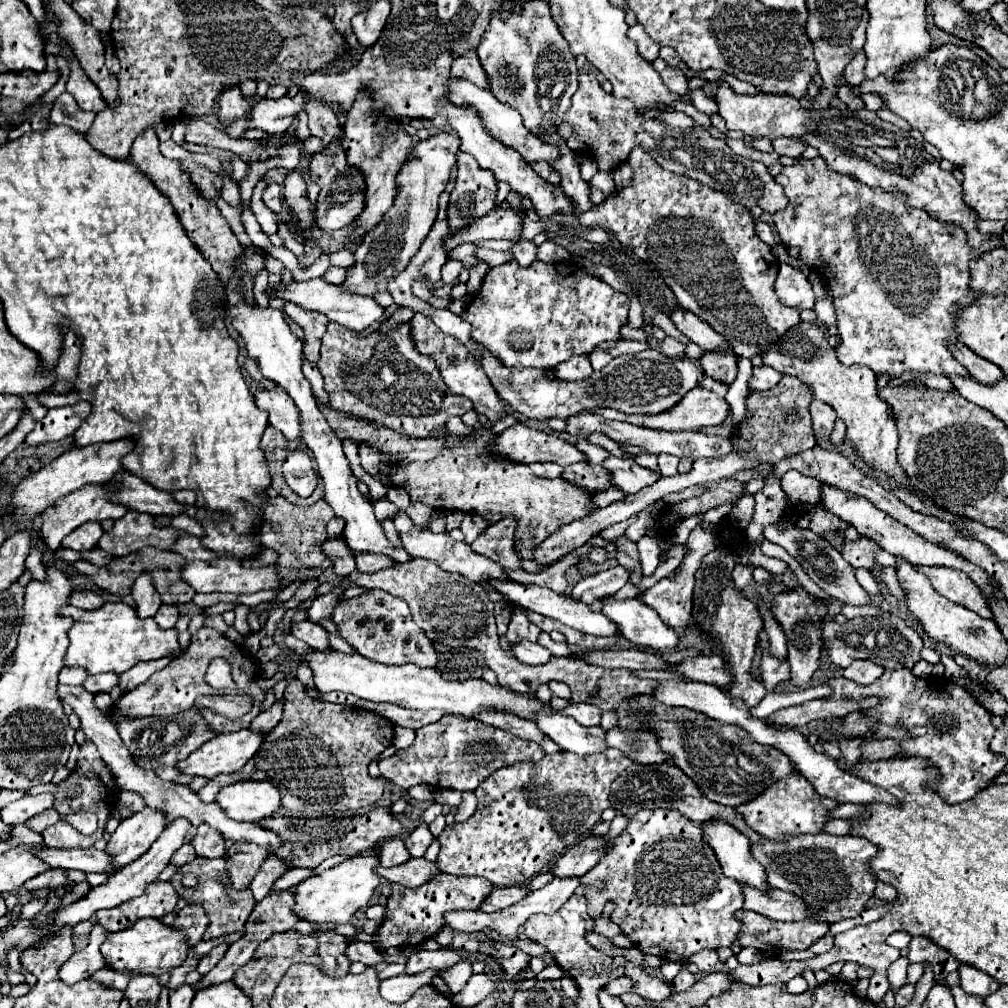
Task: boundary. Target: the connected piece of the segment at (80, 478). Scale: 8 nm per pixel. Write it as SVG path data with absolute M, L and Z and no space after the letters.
M124 438L124 440L92 444L92 446L84 446L84 448L72 448L70 452L64 452L62 456L58 456L50 464L42 466L36 474L24 478L18 484L18 488L14 492L14 502L12 502L14 514L28 518L28 516L34 516L38 512L44 512L46 508L56 504L58 498L64 498L66 494L76 492L86 484L110 482L112 476L116 472L120 472L120 458L126 456L128 452L132 452L134 446L136 446L136 440Z

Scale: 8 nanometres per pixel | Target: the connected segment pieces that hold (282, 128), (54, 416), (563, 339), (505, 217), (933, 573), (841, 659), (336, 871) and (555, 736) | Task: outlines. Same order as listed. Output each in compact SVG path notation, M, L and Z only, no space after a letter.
M298 94L296 98L284 96L280 100L264 98L250 112L252 116L250 128L260 128L268 134L284 134L292 126L298 112L302 110L302 104L304 104L302 94Z
M86 400L74 404L74 406L64 406L64 408L50 408L46 418L36 424L36 428L26 436L28 444L44 444L44 442L54 442L54 440L64 440L80 428L80 424L88 418L88 412L92 410L92 404Z
M536 260L528 268L512 262L490 268L484 278L484 286L464 310L462 318L472 324L472 338L484 344L502 360L502 364L510 368L554 368L574 354L590 354L600 342L618 340L618 330L628 320L628 308L630 300L624 292L618 292L600 278L586 274L580 266L572 262L546 264Z
M496 208L486 216L478 218L472 226L462 232L444 238L444 246L452 248L462 242L482 242L482 240L518 240L524 228L526 210L524 208Z
M916 566L916 570L922 572L932 582L936 592L948 600L974 610L982 618L992 618L992 610L988 608L984 596L980 596L978 586L964 572L944 566Z
M894 614L884 616L866 616L866 618L854 618L846 620L844 624L838 622L824 622L822 624L822 646L826 648L826 654L830 662L836 666L850 666L854 660L872 660L886 670L894 668L912 668L920 660L920 648L922 638L914 628L910 628L904 620L900 620Z
M352 856L342 864L328 868L296 886L296 906L294 912L302 920L310 920L316 924L336 922L346 924L354 916L354 912L366 908L380 886L380 876L376 876L376 868L380 866L378 856Z
M540 714L536 718L536 724L564 752L572 752L578 756L590 756L596 752L604 752L608 748L606 730L602 726L584 728L582 724L576 724L576 720L568 716L560 716L560 714L552 714L552 716Z

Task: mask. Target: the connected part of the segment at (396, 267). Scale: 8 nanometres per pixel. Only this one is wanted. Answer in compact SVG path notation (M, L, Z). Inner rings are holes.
M434 134L428 140L422 140L410 152L404 168L400 170L398 194L394 206L382 216L382 220L368 232L354 252L354 266L346 268L346 280L338 284L342 290L352 294L376 294L386 292L386 286L408 266L410 258L418 252L422 240L428 236L436 212L438 196L444 192L450 178L452 166L456 166L460 150L460 138L454 134Z

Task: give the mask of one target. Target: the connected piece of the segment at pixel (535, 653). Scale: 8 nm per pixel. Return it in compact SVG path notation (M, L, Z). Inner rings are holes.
M522 640L518 642L516 646L512 646L514 650L514 656L524 662L524 664L530 664L530 666L538 666L538 664L548 664L548 660L552 658L552 652L536 642L528 642L528 640Z

